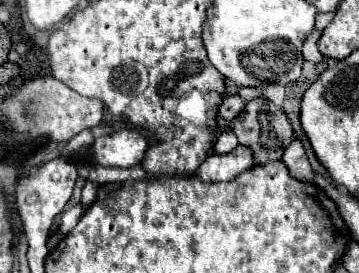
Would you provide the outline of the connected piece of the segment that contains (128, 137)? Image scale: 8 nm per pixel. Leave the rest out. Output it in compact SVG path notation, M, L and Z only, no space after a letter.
M126 129L96 139L90 147L88 161L106 167L134 167L144 159L146 149L146 139L138 131Z

